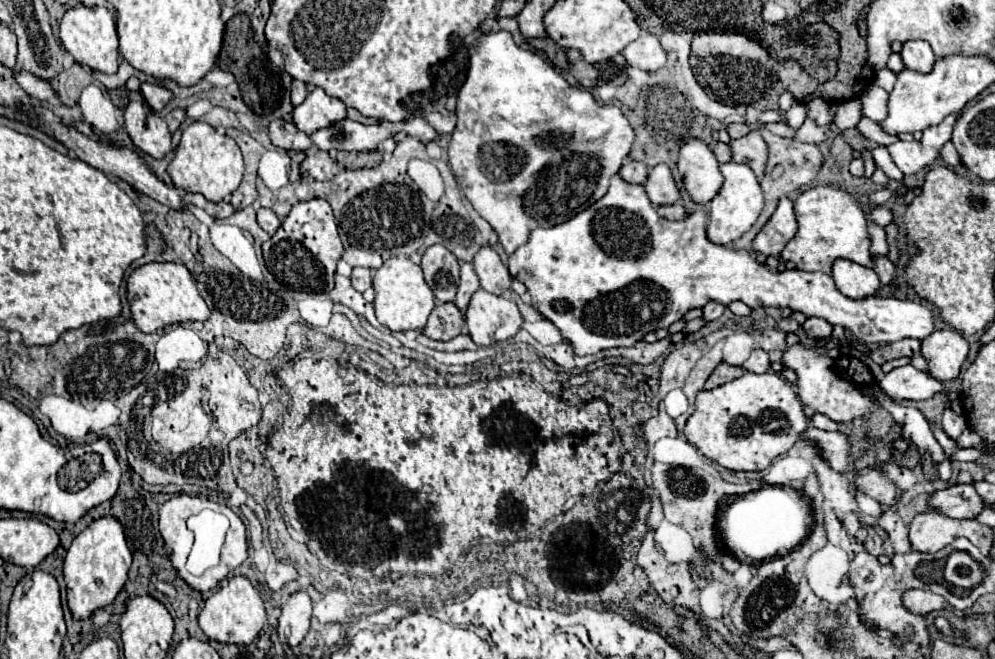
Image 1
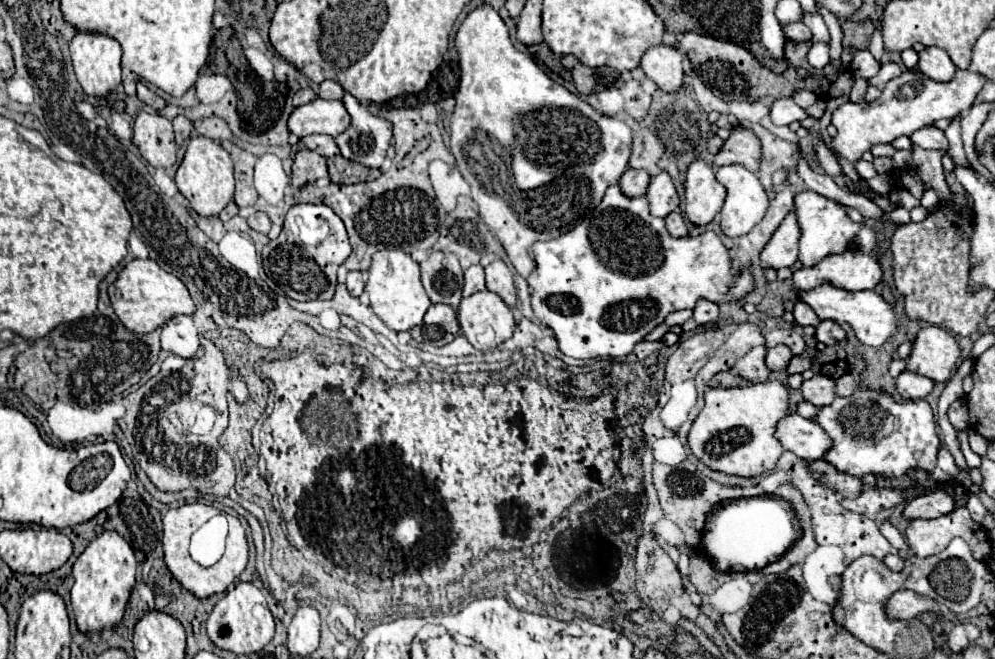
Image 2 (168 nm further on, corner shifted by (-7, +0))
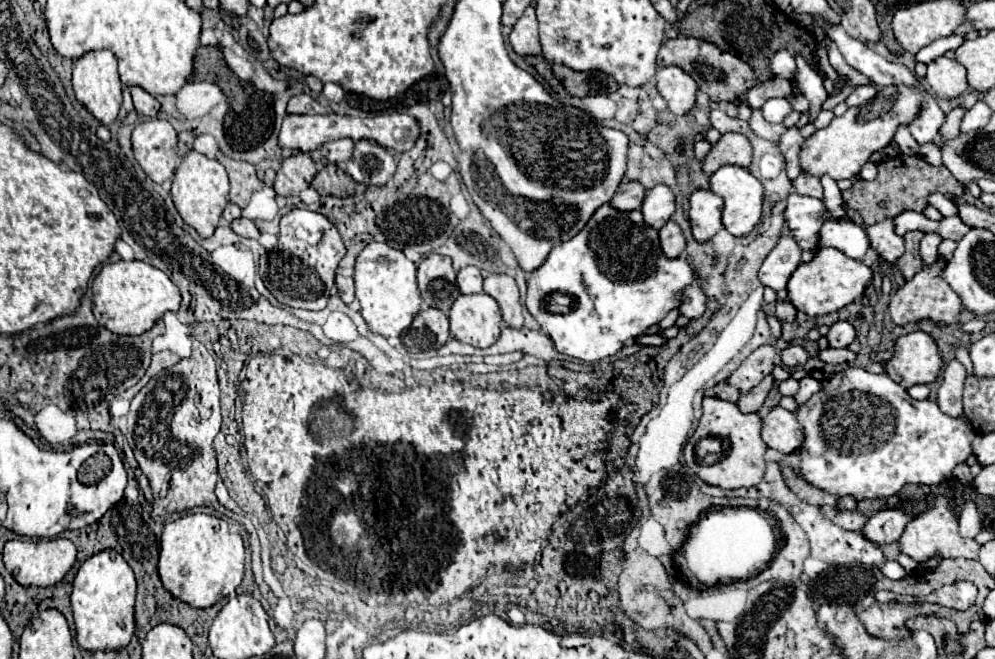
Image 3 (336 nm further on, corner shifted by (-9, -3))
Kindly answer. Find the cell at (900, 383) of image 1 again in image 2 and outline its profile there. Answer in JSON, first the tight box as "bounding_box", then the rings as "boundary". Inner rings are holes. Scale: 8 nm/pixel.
{"bounding_box":[897,371,935,401],"boundary":[[[903,371],[897,377],[897,391],[903,399],[911,399],[911,401],[925,399],[933,391],[933,387],[935,383],[929,377],[923,377],[913,371]]]}

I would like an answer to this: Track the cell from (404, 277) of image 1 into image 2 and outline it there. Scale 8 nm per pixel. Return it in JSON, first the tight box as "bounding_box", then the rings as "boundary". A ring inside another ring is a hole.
{"bounding_box":[365,249,431,331],"boundary":[[[383,249],[373,255],[373,265],[367,273],[365,291],[369,293],[373,311],[383,319],[383,323],[393,331],[411,331],[415,325],[421,325],[423,315],[431,307],[431,301],[421,283],[419,263],[411,255],[399,249]]]}

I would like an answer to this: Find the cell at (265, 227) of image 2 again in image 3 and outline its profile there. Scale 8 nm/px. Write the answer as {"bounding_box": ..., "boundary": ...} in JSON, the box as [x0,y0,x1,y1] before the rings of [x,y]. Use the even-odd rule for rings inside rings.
{"bounding_box":[231,218,259,238],"boundary":[[[237,218],[237,220],[233,220],[233,222],[231,222],[231,228],[233,228],[233,232],[239,234],[239,236],[259,238],[257,226],[255,226],[251,220],[247,220],[247,218]]]}

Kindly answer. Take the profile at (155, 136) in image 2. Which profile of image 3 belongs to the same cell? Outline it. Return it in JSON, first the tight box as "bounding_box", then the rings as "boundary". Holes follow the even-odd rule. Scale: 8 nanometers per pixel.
{"bounding_box":[131,118,177,184],"boundary":[[[151,118],[137,124],[131,142],[135,160],[153,182],[163,184],[173,178],[177,168],[177,132],[167,120]]]}

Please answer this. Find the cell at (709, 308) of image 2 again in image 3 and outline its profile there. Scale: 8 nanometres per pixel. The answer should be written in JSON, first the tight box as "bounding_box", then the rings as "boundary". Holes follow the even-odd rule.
{"bounding_box":[679,284,707,318],"boundary":[[[697,284],[687,286],[687,288],[681,292],[681,296],[685,298],[685,300],[679,302],[679,312],[681,312],[683,316],[687,316],[687,318],[699,318],[699,316],[705,312],[705,302],[707,302],[707,298],[705,298],[703,290],[701,290]]]}

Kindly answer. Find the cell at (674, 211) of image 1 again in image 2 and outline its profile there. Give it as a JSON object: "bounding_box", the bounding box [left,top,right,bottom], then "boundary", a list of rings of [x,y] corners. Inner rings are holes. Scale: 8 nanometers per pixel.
{"bounding_box":[665,213,687,237],"boundary":[[[669,213],[665,217],[667,221],[667,229],[673,237],[685,237],[687,235],[687,225],[685,225],[685,219],[681,213]]]}

